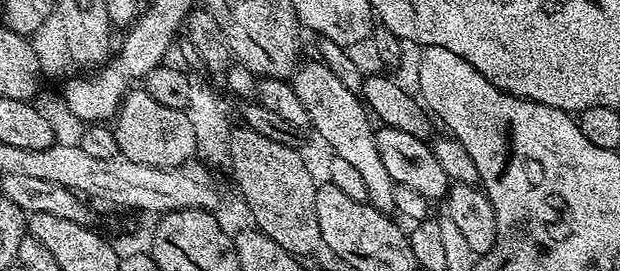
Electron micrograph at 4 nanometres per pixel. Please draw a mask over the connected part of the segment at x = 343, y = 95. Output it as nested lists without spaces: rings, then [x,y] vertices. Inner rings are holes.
[[[317,58],[307,61],[305,65],[302,63],[293,72],[291,83],[295,94],[299,94],[299,102],[303,102],[303,107],[307,110],[312,131],[326,140],[335,156],[347,158],[347,162],[355,166],[367,186],[368,203],[381,212],[392,213],[394,182],[391,174],[387,174],[387,166],[383,166],[383,158],[379,158],[375,128],[374,125],[369,125],[371,116],[360,95],[354,89],[343,86],[343,83],[331,74],[331,70]]]

